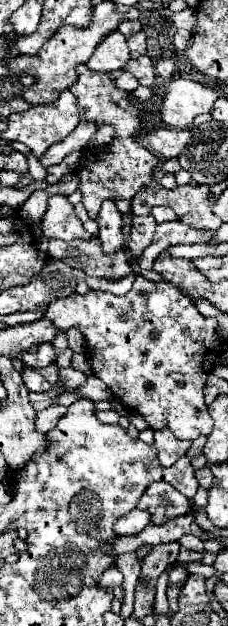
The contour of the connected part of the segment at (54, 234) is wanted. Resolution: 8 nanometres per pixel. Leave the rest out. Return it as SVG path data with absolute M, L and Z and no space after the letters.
M52 196L48 200L48 210L42 218L42 234L46 238L60 238L66 242L94 238L84 230L82 222L74 214L74 206L66 200L66 196Z

